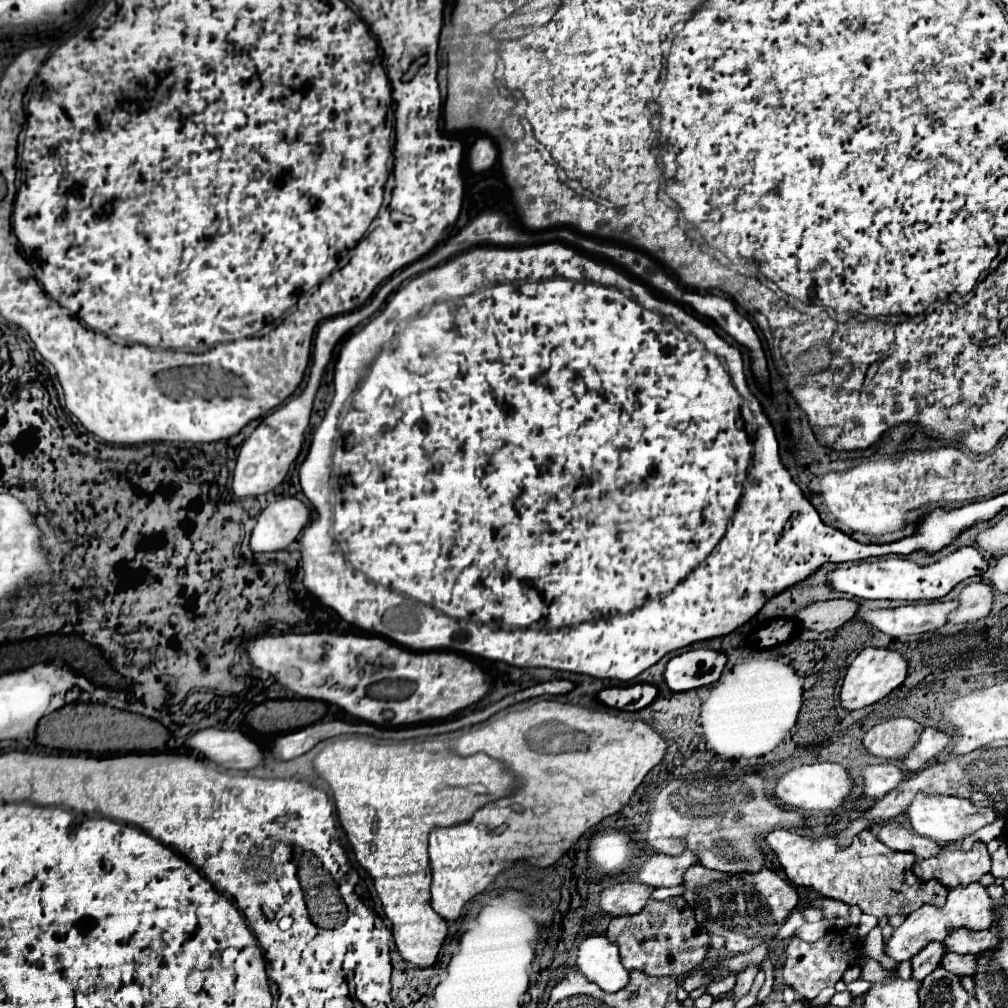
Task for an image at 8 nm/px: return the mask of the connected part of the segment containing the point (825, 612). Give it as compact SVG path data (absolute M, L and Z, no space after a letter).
M832 599L832 601L822 601L822 603L812 603L798 611L794 619L802 629L812 629L812 631L828 631L828 629L838 629L846 621L854 619L858 613L858 603L852 599Z

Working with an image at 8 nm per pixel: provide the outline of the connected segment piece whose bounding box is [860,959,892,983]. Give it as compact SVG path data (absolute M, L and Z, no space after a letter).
M866 959L864 965L862 965L862 975L860 975L860 979L866 979L866 981L876 983L876 981L882 981L884 977L888 977L890 973L892 973L892 971L882 969L878 961L874 961L874 959Z

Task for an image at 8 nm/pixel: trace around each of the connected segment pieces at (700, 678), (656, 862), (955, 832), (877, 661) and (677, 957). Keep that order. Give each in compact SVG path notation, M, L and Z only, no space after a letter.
M694 649L670 659L664 679L672 691L690 691L720 679L726 655L712 649Z
M682 853L682 855L654 855L648 859L642 869L636 873L636 881L652 887L674 887L682 885L684 873L688 867L698 865L696 853Z
M922 793L916 795L916 799L908 807L906 815L908 815L910 823L912 823L912 829L918 835L930 837L932 841L938 841L940 845L960 843L966 837L970 837L972 833L976 833L978 829L982 829L984 825L994 823L994 819L998 817L996 809L992 809L992 807L976 807L968 799L948 797L948 795L922 795Z
M874 647L864 649L850 663L850 667L846 671L846 677L844 677L844 683L840 689L840 705L846 711L856 711L856 709L868 707L872 703L878 703L880 699L884 699L888 693L892 693L896 687L900 687L904 683L906 669L908 669L906 659L894 649L874 649Z
M672 897L664 901L650 899L640 913L614 917L608 925L606 937L620 947L622 965L628 971L638 969L656 977L680 977L694 971L706 959L710 949L708 929L698 925L694 911L686 905L684 897Z

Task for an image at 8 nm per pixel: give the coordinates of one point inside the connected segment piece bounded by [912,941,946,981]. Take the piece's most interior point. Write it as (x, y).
(928, 959)

